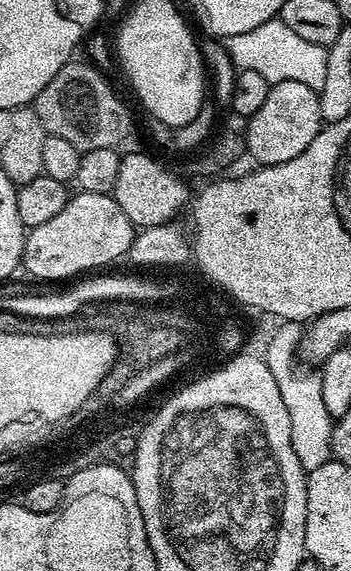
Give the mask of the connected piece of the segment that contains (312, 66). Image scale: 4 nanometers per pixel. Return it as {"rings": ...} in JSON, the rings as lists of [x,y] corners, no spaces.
{"rings":[[[280,17],[271,19],[267,24],[259,24],[259,28],[251,28],[251,32],[239,32],[231,36],[224,46],[237,70],[259,72],[270,84],[299,80],[299,84],[307,84],[307,88],[312,90],[319,91],[323,88],[327,69],[326,47],[295,36],[295,32],[291,32],[291,28],[287,28]]]}

